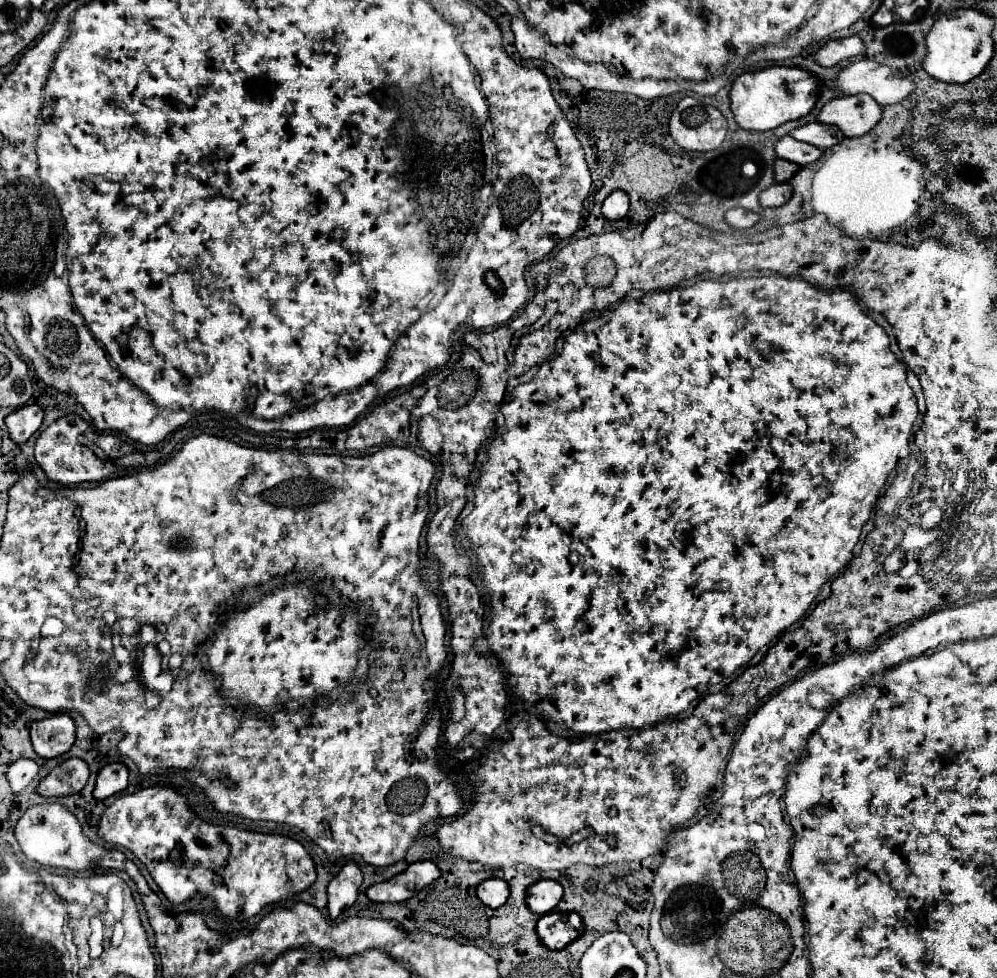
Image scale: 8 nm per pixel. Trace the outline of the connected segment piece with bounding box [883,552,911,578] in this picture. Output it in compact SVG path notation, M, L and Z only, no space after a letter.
M891 552L891 554L887 554L887 558L883 560L885 572L897 572L897 570L901 570L901 574L903 574L905 578L909 578L911 574L905 574L905 572L903 572L905 566L907 566L907 564L901 566L901 552Z

